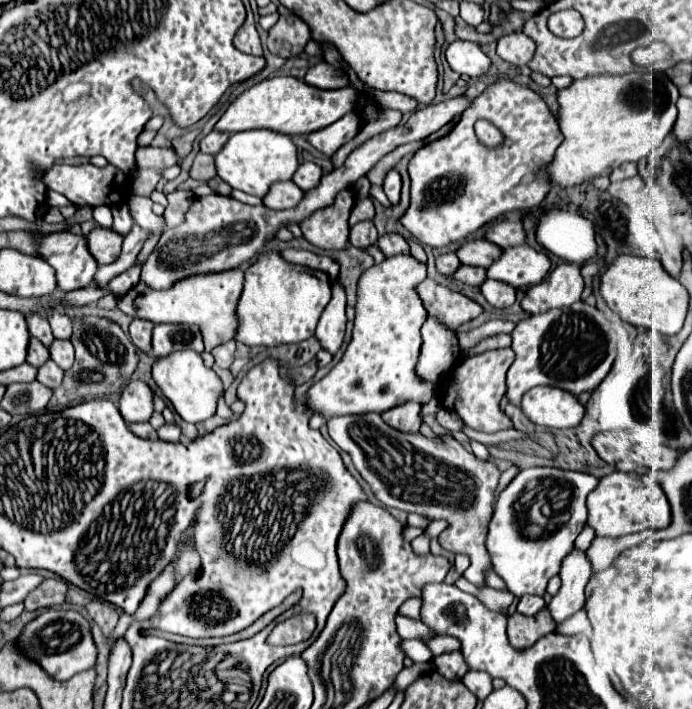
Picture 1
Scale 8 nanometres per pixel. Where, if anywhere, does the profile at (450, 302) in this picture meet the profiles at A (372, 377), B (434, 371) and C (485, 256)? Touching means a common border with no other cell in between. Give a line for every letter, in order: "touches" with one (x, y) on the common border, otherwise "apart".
A: touches (421, 298)
B: touches (442, 324)
C: apart

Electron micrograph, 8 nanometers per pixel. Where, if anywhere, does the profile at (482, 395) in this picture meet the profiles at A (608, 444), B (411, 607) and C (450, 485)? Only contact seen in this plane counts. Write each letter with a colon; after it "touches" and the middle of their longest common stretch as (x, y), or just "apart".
A: apart
B: apart
C: apart

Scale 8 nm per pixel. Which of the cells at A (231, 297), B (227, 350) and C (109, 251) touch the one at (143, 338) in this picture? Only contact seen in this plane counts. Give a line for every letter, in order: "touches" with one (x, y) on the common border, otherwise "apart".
A: touches (145, 319)
B: apart
C: apart

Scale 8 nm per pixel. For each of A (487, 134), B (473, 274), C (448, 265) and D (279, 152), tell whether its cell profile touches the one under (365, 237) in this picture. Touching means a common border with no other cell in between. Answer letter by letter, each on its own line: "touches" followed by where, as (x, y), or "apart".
A: apart
B: apart
C: apart
D: apart

